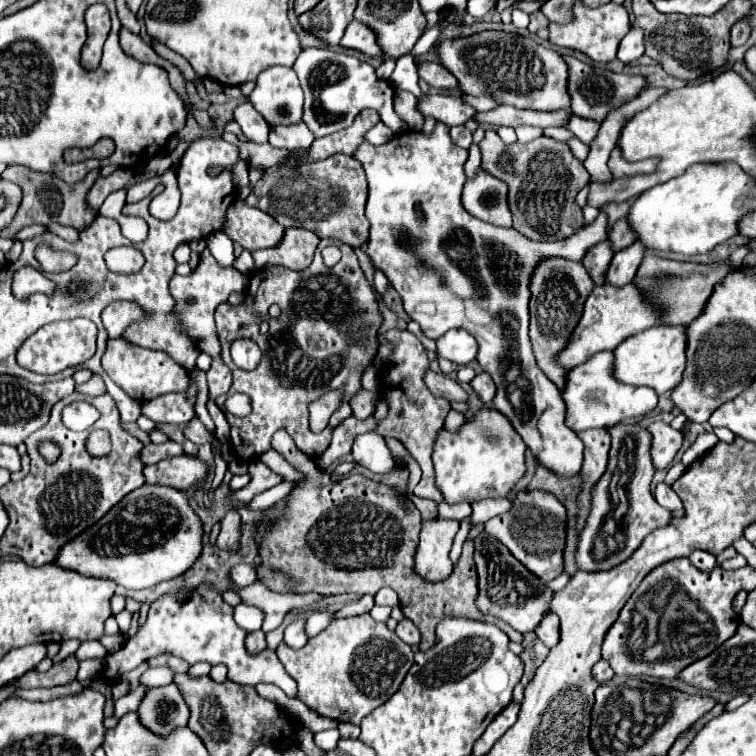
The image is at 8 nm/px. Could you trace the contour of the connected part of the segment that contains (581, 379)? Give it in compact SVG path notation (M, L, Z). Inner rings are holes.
M599 352L589 358L585 364L575 366L567 374L567 386L563 390L563 402L567 404L567 426L575 432L589 430L589 428L611 428L625 418L641 416L657 406L657 394L645 386L627 386L615 382L611 374L613 366L613 352Z

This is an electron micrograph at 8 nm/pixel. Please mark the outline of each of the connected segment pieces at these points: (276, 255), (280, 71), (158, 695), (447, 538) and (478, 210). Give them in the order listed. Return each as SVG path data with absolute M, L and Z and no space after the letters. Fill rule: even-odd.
M287 228L279 246L251 252L255 270L265 270L275 264L287 266L291 270L303 270L311 264L317 244L319 236L315 232L309 232L305 228Z
M271 66L263 70L249 100L269 124L289 126L303 116L303 90L293 68Z
M175 684L149 688L137 708L139 722L155 734L171 734L175 728L187 726L189 706Z
M433 518L425 520L421 524L421 534L419 534L419 548L415 554L415 572L421 574L425 580L437 582L445 580L451 570L451 546L453 538L459 530L457 520L447 520L447 518Z
M479 168L477 174L483 174L487 182L465 182L463 188L463 206L465 210L489 224L511 228L511 210L507 206L507 184L499 182L487 170Z

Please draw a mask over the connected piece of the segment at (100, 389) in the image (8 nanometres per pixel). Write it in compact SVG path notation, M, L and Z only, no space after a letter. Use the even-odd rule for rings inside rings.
M93 374L93 378L81 386L77 386L77 392L81 394L87 394L87 396L99 396L105 392L105 384L103 384L103 378L99 374Z

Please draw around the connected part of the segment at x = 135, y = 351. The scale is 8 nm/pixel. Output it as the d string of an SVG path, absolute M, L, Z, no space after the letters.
M123 338L107 342L107 350L103 354L103 370L129 396L155 396L157 398L167 392L185 392L189 386L187 370L179 366L169 354L135 346Z

